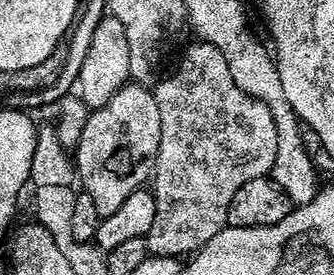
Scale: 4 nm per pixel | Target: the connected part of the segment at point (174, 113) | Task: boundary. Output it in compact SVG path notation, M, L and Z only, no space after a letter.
M195 41L192 44L192 47L180 57L175 72L165 77L163 75L153 87L157 110L161 113L161 145L157 149L153 168L153 184L155 183L153 194L157 205L157 214L153 217L153 229L149 229L145 238L148 252L161 257L190 257L200 251L213 237L217 237L217 233L221 233L221 229L227 226L227 214L229 205L233 201L233 193L237 193L237 189L241 189L241 185L245 185L245 181L253 181L262 175L270 176L271 166L277 155L277 127L267 106L253 97L249 97L249 93L237 89L237 81L233 81L233 73L229 73L229 64L225 62L225 57L221 57L221 49L202 41Z

